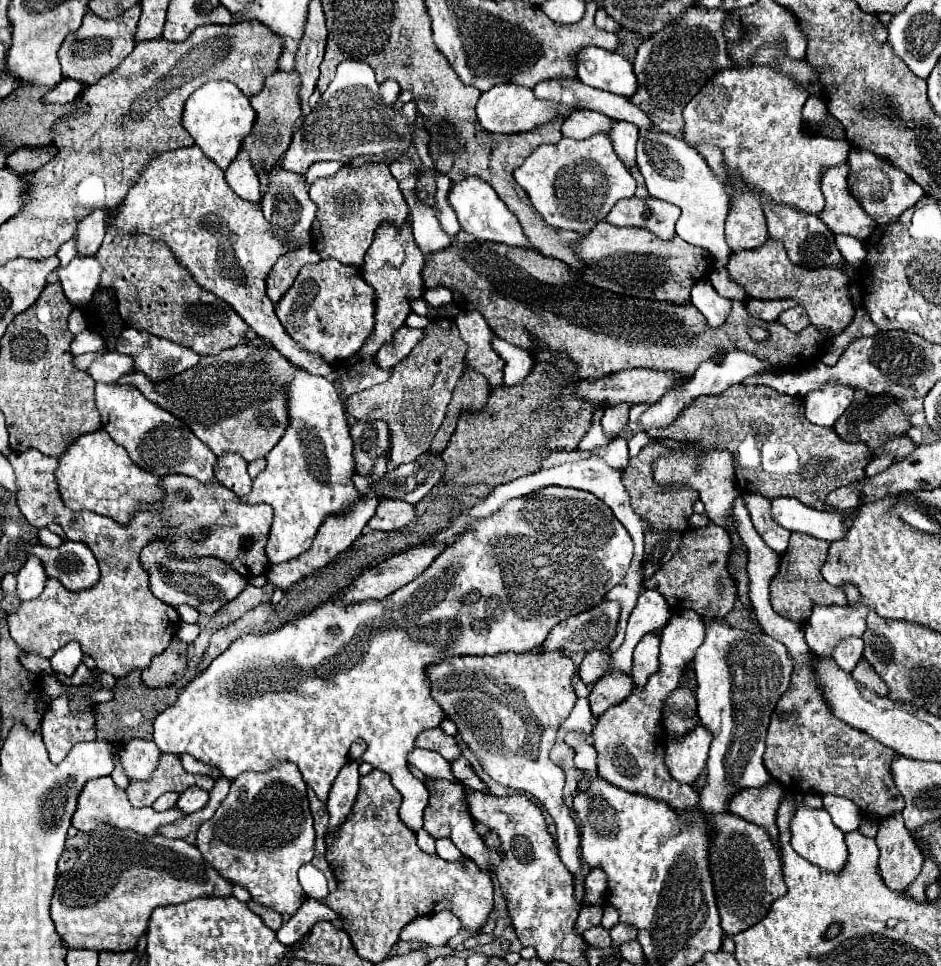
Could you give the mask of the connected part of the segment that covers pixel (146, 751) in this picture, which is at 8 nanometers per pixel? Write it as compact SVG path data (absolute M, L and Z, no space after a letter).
M132 740L118 750L118 758L130 780L148 780L152 772L156 772L160 748L156 748L154 742Z

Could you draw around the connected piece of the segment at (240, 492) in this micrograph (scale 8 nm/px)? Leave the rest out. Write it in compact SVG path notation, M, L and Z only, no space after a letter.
M224 454L216 464L216 478L222 486L236 492L236 496L246 496L252 490L252 480L246 472L246 460L238 454Z

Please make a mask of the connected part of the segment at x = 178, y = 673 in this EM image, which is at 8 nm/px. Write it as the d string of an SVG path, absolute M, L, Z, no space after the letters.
M172 638L170 646L142 672L142 684L148 688L162 688L180 680L186 670L186 648L188 644Z

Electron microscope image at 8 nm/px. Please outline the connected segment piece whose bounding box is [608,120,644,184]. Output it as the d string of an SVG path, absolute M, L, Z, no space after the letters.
M614 120L612 128L608 132L612 146L616 148L616 154L620 156L620 160L626 162L628 172L632 172L632 178L638 184L644 184L644 178L636 166L636 140L638 140L638 128L634 124L622 122L622 120Z

